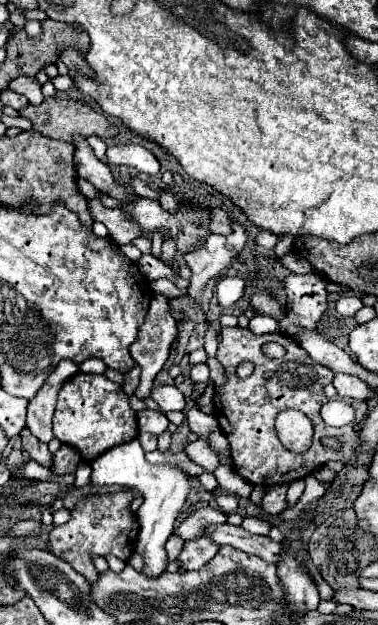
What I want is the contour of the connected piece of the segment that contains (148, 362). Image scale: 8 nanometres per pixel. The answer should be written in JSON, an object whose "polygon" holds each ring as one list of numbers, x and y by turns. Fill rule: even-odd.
{"polygon":[[156,294,150,302,150,308,148,308,148,314,146,314,146,320,144,324,140,326,140,334,138,334,138,340,130,346,130,354,132,358,136,360,136,364,140,366,142,374,140,374,140,386,136,388,136,398,144,400,150,396,150,390,154,386,154,376,162,370,164,362,168,360,168,354,170,354,170,342,176,338,176,324,174,324,174,318,168,310,168,298,162,296,162,294]]}

